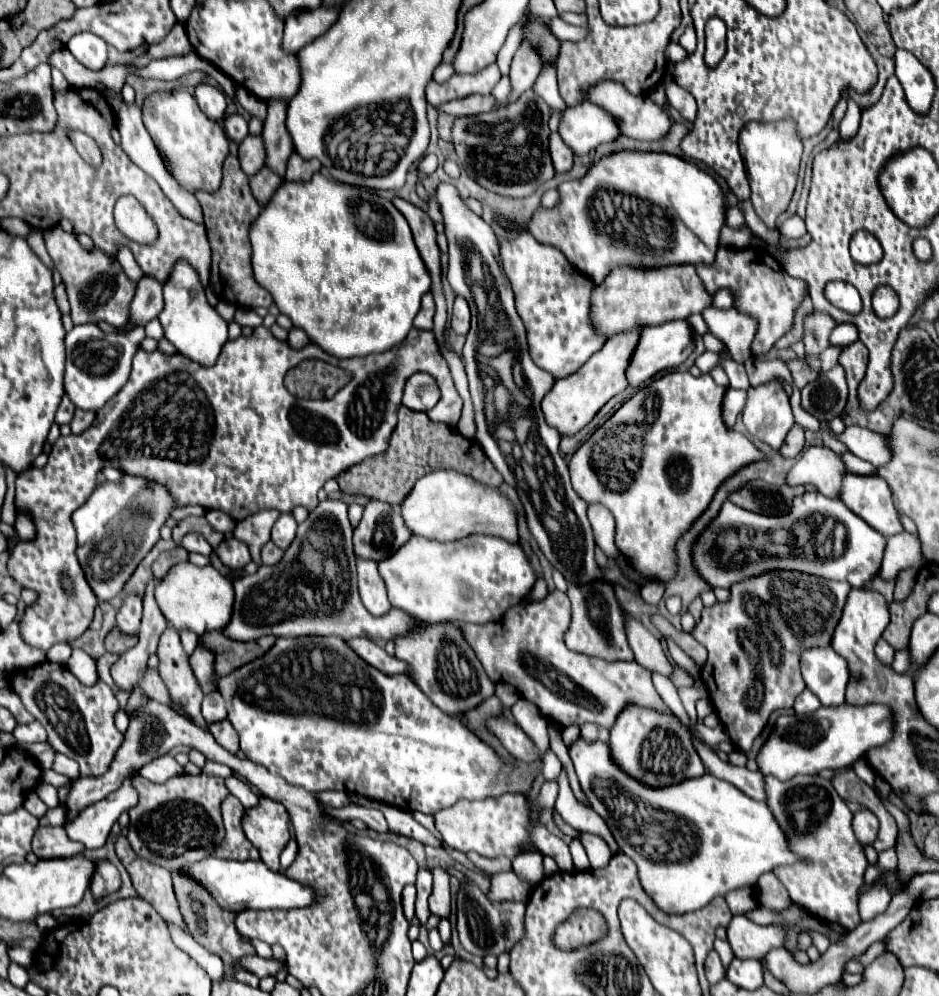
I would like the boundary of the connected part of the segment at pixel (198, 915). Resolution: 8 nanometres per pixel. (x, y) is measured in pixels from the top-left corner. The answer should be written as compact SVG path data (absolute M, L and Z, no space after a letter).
M172 870L172 882L174 882L174 890L176 890L176 898L180 902L180 914L184 914L184 922L186 922L186 932L200 944L204 946L208 952L220 956L226 964L226 970L232 972L232 966L238 958L246 956L246 954L256 954L254 946L250 944L250 940L246 940L244 936L238 934L234 918L236 914L232 914L230 910L224 910L210 894L208 890L204 890L204 886L200 888L198 882L192 882L192 878L188 878L188 874L180 874L178 870Z

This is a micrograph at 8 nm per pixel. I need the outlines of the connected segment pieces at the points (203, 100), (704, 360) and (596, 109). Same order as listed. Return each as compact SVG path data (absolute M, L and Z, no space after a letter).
M196 86L194 90L194 100L198 102L200 110L214 122L224 120L226 112L226 98L224 92L216 86Z
M704 352L704 354L696 360L696 366L698 366L704 374L708 374L708 372L712 370L712 366L720 366L720 358L718 358L718 354L714 354L714 352Z
M584 102L562 114L560 136L574 154L588 154L600 144L614 142L620 136L616 118L602 106Z

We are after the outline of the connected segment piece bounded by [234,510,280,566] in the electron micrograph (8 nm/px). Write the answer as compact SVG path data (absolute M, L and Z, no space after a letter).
M264 510L260 514L254 514L254 516L238 522L234 528L234 536L238 540L242 540L244 544L248 544L250 554L252 554L252 562L256 562L258 566L262 564L260 562L260 548L270 540L270 530L272 530L278 516L280 516L280 512L276 512L276 510Z

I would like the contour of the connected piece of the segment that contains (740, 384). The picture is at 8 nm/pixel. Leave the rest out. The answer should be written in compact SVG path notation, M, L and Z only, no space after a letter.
M732 358L724 360L724 370L726 370L726 376L730 380L731 388L738 388L738 390L748 390L750 384L748 384L748 376L746 376L746 370L744 370L744 364L738 364L738 362L732 362Z

